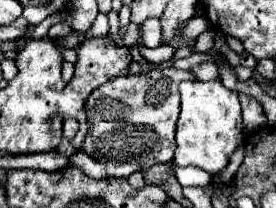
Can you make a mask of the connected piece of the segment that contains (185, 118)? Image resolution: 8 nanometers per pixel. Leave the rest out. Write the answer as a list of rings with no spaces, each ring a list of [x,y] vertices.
[[[182,82],[182,112],[176,128],[176,166],[198,166],[210,174],[220,174],[242,138],[242,112],[238,94],[224,88],[220,82]]]

